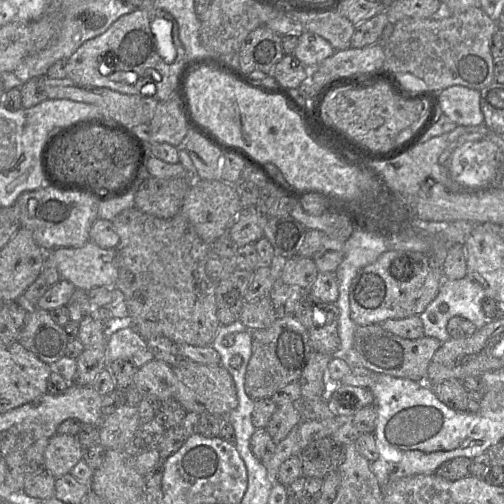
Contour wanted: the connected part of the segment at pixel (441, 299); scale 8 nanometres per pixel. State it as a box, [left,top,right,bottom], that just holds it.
[419,276,488,342]

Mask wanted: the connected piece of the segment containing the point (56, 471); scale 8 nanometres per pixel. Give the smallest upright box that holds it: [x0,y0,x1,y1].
[45,434,83,478]

